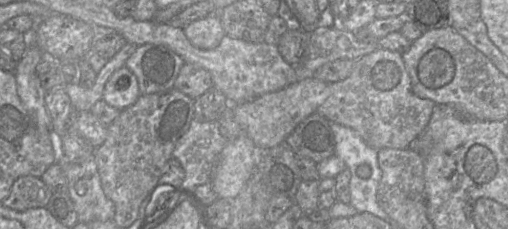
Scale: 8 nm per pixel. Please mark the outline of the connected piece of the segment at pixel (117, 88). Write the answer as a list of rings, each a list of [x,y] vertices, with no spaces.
[[[123,66],[116,70],[105,83],[102,100],[121,111],[133,105],[139,96],[136,76]]]

